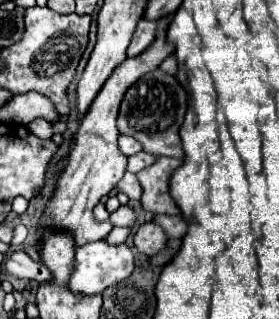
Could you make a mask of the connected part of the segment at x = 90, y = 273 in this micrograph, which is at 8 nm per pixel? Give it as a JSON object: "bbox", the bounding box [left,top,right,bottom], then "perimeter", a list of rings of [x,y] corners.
{"bbox":[70,242,134,294],"perimeter":[[[90,242],[78,248],[70,288],[76,294],[104,292],[108,286],[128,278],[134,270],[134,254],[126,244],[110,246],[106,242]]]}

